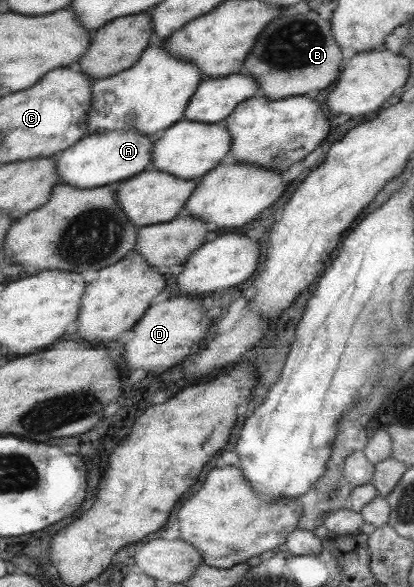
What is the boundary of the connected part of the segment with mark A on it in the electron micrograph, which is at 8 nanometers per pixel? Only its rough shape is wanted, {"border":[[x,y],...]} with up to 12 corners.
{"border":[[140,131],[85,134],[57,153],[60,183],[114,186],[152,168]]}

